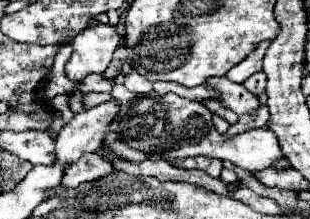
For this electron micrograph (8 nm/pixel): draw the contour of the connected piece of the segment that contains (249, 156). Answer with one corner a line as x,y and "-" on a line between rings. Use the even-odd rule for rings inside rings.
121,83
113,85
111,97
121,103
121,111
117,115
117,121
109,125
105,147
111,149
115,155
129,159
133,163
139,163
145,159
169,161
169,159
205,155
205,157
215,157
221,161
231,161
233,165
239,165
241,169
247,169
253,173
253,171
271,167
273,163
283,159
281,147
277,145
277,137
271,129
253,129
233,139
225,139
211,125
211,111
203,103
183,99
175,93
157,95
155,91
137,99
135,93
127,91
125,85

